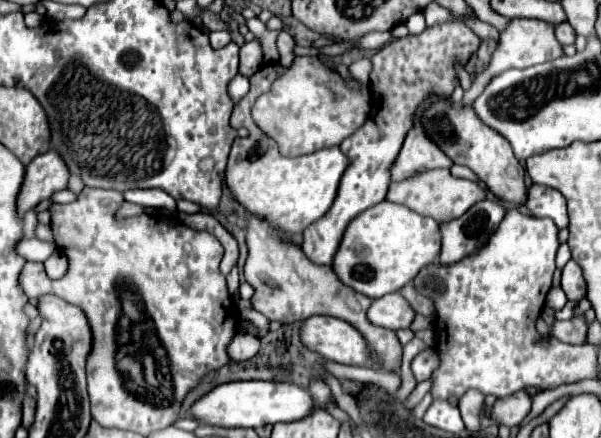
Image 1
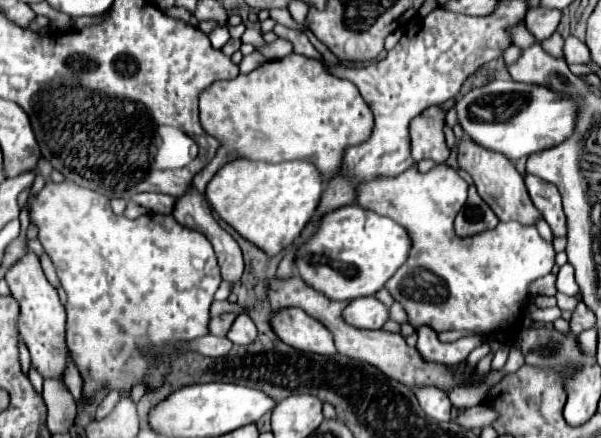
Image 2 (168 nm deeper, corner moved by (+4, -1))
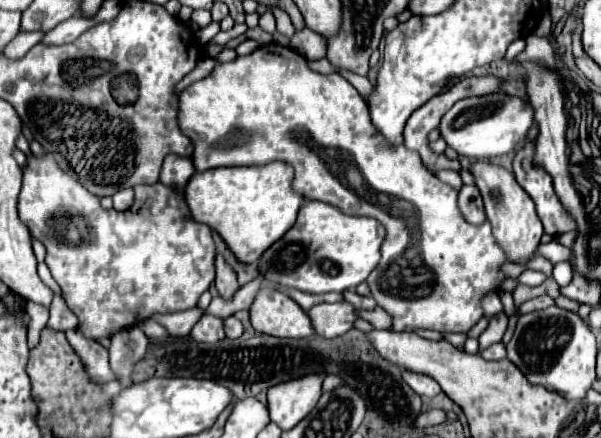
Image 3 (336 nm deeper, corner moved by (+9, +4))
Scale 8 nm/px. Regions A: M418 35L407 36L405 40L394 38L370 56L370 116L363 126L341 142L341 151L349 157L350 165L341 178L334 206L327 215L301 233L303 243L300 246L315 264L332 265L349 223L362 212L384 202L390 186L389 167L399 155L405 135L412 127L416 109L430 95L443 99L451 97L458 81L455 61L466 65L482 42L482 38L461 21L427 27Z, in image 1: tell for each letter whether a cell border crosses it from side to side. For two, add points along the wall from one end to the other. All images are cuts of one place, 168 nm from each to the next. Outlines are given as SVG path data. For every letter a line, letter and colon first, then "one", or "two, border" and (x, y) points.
A: one

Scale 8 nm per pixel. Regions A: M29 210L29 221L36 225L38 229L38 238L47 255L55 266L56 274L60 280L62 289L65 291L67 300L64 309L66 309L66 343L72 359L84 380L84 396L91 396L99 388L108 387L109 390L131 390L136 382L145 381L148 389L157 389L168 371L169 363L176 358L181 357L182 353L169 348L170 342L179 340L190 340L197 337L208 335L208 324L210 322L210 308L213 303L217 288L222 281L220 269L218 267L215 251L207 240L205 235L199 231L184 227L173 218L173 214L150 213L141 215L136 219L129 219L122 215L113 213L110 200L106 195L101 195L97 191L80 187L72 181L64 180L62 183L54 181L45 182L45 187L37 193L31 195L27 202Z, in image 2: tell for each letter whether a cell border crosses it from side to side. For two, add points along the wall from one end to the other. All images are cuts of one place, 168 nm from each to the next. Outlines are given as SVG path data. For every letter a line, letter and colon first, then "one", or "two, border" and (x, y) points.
A: one

